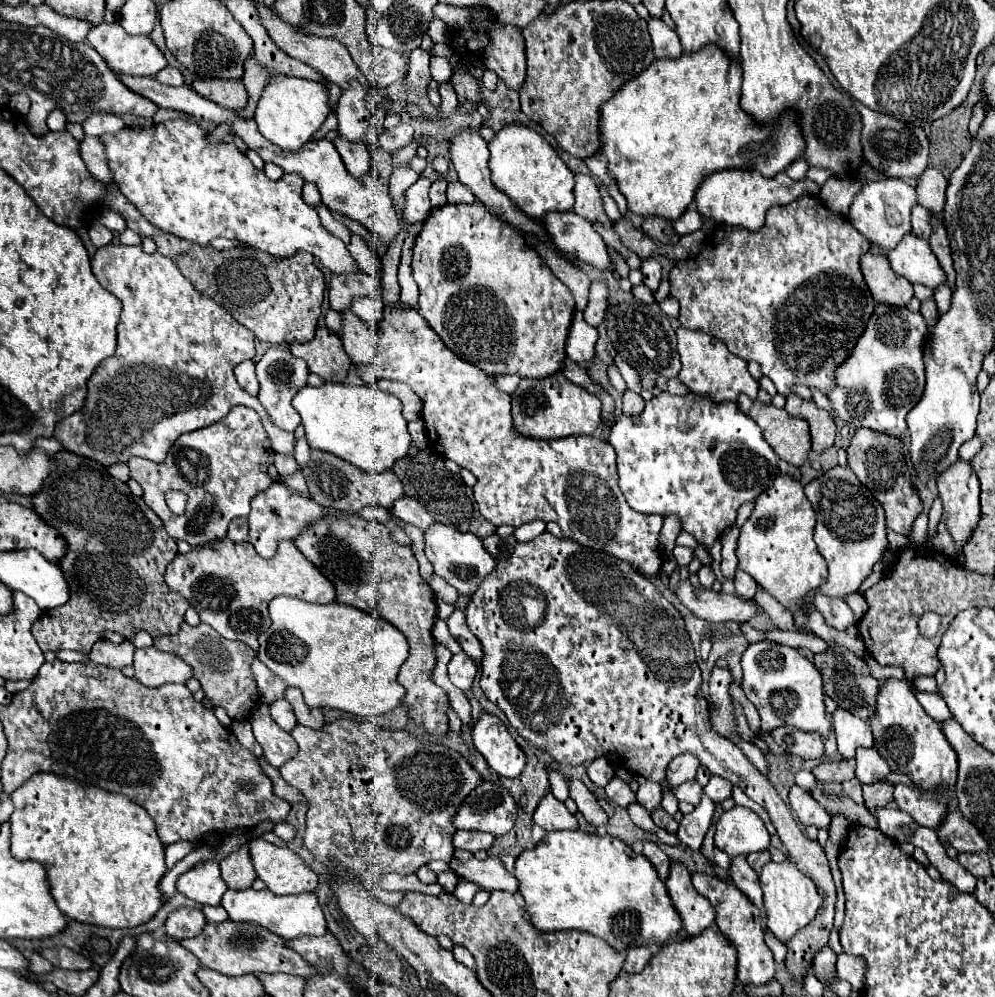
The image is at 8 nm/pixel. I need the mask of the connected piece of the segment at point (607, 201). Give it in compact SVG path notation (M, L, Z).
M602 186L600 188L600 192L602 192L602 200L604 200L604 210L606 210L606 214L614 220L614 222L618 222L618 220L622 220L624 216L620 214L620 210L618 210L618 206L616 206L616 202L612 200L612 196L606 192L606 188Z

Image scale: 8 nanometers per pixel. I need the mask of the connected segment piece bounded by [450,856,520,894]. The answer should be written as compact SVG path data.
M488 856L486 860L470 858L466 862L458 862L456 858L452 858L450 866L456 872L456 876L460 876L462 880L476 882L484 890L506 890L512 894L518 894L520 890L520 882L512 872L504 868L500 858L492 858L492 856Z

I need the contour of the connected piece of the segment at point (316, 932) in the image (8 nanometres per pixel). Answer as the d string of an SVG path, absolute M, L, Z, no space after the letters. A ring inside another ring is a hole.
M252 888L226 890L226 894L222 896L222 906L226 908L226 912L232 920L260 922L262 926L268 926L268 930L272 930L274 934L280 934L288 940L294 940L300 936L322 936L328 932L324 912L322 912L320 904L316 902L316 894L312 894L312 892L300 894L300 896L276 896L268 888L260 890L260 892L256 892Z

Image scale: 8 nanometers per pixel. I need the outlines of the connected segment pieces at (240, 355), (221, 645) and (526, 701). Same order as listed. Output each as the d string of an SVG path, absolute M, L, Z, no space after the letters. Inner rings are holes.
M108 244L96 250L92 258L92 270L98 282L122 302L118 346L114 356L104 360L88 380L84 408L56 424L54 438L62 444L64 450L104 466L114 462L128 462L132 456L164 462L170 446L178 436L222 420L232 406L240 404L260 414L262 426L266 428L266 434L272 442L272 450L292 454L294 434L276 428L258 398L252 398L236 382L234 368L244 360L252 360L256 354L255 336L250 330L234 324L236 320L232 314L228 314L212 298L202 296L192 286L192 282L182 276L178 266L160 252L146 254L142 252L142 246Z
M182 622L178 634L154 638L154 648L176 652L184 662L188 662L194 668L194 678L202 684L204 696L214 706L222 706L232 720L244 720L258 702L258 686L250 670L254 650L242 642L220 638L220 634L216 634L216 630L212 630L208 624L190 626Z
M544 532L530 542L516 544L508 560L496 562L494 570L472 594L466 606L466 622L472 634L480 640L484 652L480 660L480 686L484 696L506 714L510 726L526 742L548 752L554 762L578 766L592 762L596 756L608 756L608 760L618 768L660 782L666 776L666 768L672 758L684 750L692 750L692 754L700 754L700 762L712 774L724 776L734 786L740 786L746 796L750 796L768 812L782 844L788 850L790 860L800 868L802 874L814 880L824 896L824 906L820 906L816 920L800 930L792 942L788 942L788 974L794 980L802 980L810 972L814 952L828 942L828 934L834 928L836 890L828 860L822 846L804 836L790 808L782 802L768 778L744 756L744 752L730 740L712 734L712 730L704 726L704 694L700 692L702 676L690 636L684 628L684 618L658 592L652 580L616 556ZM516 586L536 586L536 590L544 594L544 610L540 610L544 618L540 618L540 622L528 630L528 650L508 650L508 646L524 646L524 630L520 630L520 626L512 626L512 622L504 618L504 594L512 594Z

